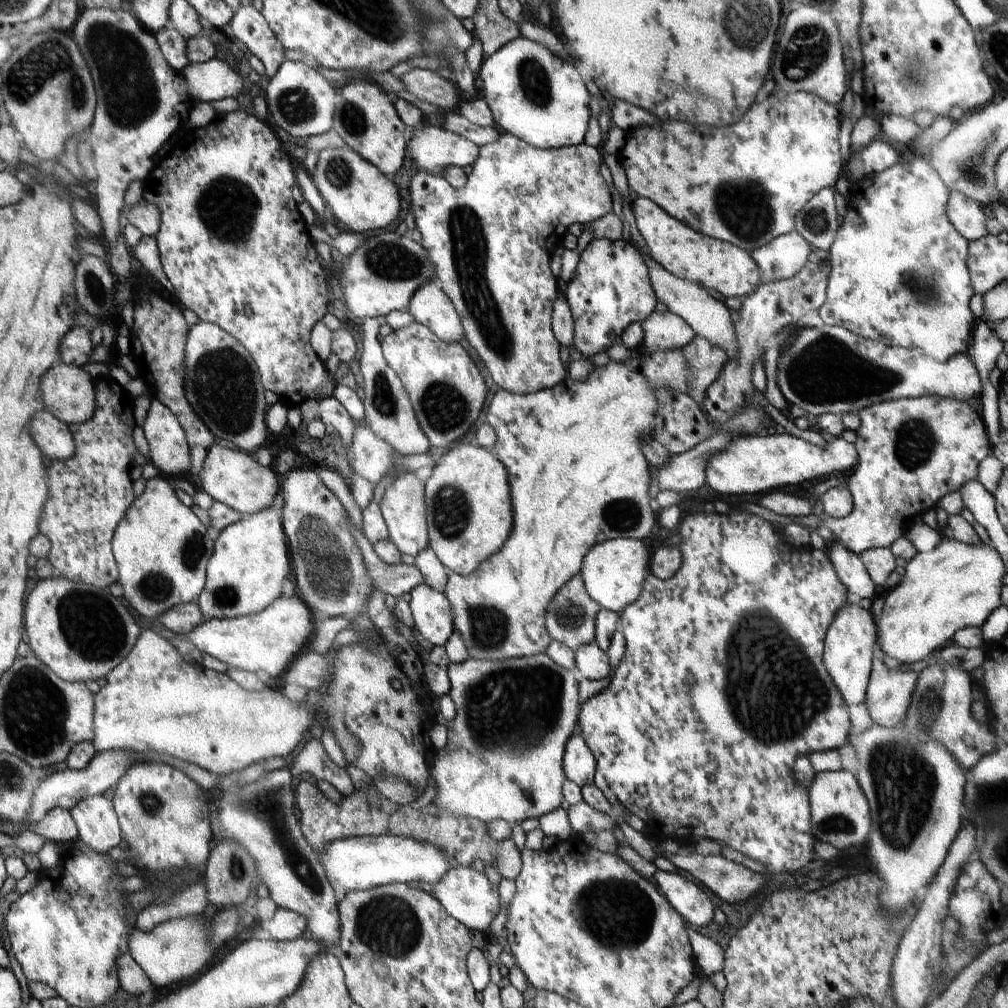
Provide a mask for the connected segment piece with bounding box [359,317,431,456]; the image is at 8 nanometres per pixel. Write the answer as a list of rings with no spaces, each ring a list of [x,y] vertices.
[[[376,317],[364,319],[362,330],[364,332],[362,334],[362,338],[364,338],[363,352],[359,361],[360,372],[364,377],[364,421],[370,427],[370,430],[373,430],[378,438],[390,444],[396,453],[404,456],[427,453],[431,445],[430,441],[424,436],[417,423],[411,400],[404,390],[402,381],[384,358],[381,342],[378,340],[379,326]]]

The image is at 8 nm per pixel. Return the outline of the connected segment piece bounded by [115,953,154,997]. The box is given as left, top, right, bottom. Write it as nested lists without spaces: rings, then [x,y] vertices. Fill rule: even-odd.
[[[124,953],[115,960],[117,966],[117,977],[120,988],[124,992],[138,997],[142,992],[153,990],[154,986],[147,974],[138,966],[138,963],[130,956],[130,953]]]

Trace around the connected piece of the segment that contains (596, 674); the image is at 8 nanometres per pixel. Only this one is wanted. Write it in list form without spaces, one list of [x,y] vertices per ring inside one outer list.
[[[596,643],[583,644],[575,650],[579,678],[604,680],[609,677],[608,655]]]

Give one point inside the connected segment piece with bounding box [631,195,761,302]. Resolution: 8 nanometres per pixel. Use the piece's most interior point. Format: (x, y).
(688, 254)

